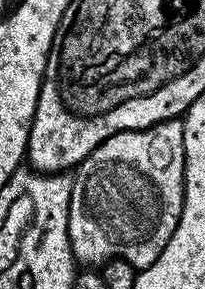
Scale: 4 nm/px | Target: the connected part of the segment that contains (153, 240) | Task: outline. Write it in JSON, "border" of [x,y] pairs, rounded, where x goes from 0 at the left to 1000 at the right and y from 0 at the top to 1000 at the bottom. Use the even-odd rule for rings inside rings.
{"border":[[[888,415],[790,419],[722,446],[620,446],[605,460],[561,460],[532,481],[493,491],[356,599],[356,661],[337,702],[337,841],[371,907],[405,924],[498,924],[517,903],[561,889],[610,896],[663,938],[741,917],[805,869],[805,841],[863,799],[863,772],[893,727],[893,664],[902,661],[902,453]]]}

